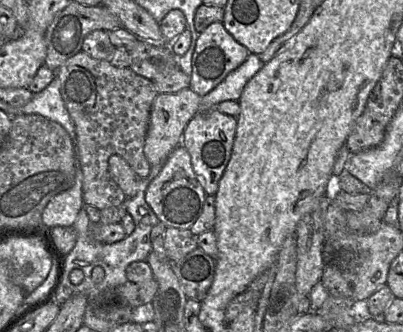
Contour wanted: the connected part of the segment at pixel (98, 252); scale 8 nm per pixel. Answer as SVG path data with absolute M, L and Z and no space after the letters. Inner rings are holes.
M164 163L151 166L150 173L146 178L141 180L138 192L131 198L126 198L123 202L126 212L133 218L135 228L134 231L127 235L121 241L115 243L101 243L97 242L89 237L89 225L92 223L86 213L86 204L80 209L75 222L72 227L76 232L76 243L73 249L65 254L60 259L60 282L55 294L54 300L62 305L74 294L83 294L86 297L94 297L100 292L104 292L106 289L111 289L116 286L122 285L127 282L126 269L129 264L136 261L146 261L148 255L153 251L150 233L152 228L160 221L152 208L147 204L145 200L145 191L150 182L159 174ZM148 215L150 222L148 225L143 226L141 224L143 216ZM100 266L104 270L104 279L101 283L94 283L92 280L92 270ZM74 269L79 269L84 274L84 279L80 284L73 284L70 280L70 274Z

